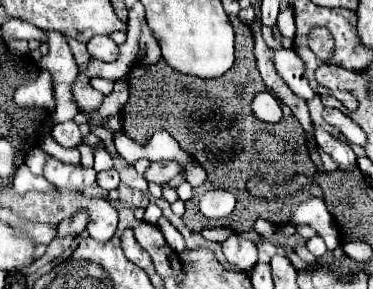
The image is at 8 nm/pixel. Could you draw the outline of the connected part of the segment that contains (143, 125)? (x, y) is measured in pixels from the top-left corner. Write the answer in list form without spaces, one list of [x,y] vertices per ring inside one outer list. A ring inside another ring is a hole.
[[[230,16],[230,22],[232,22],[234,32],[236,32],[236,62],[234,62],[234,68],[230,72],[226,72],[220,78],[202,80],[202,78],[180,74],[180,72],[172,70],[164,60],[160,60],[154,66],[134,64],[134,68],[130,70],[130,82],[128,82],[130,100],[122,108],[122,130],[126,132],[128,138],[136,140],[142,146],[158,130],[170,132],[170,136],[180,144],[180,148],[188,150],[188,152],[192,152],[192,148],[198,148],[196,152],[204,152],[204,148],[226,146],[232,138],[240,140],[240,144],[242,144],[240,156],[216,162],[213,165],[215,171],[211,172],[214,174],[212,176],[209,174],[204,186],[196,188],[196,194],[217,188],[230,190],[238,200],[238,208],[228,218],[206,220],[200,214],[196,200],[186,202],[186,212],[184,212],[182,220],[190,228],[190,232],[194,232],[194,234],[202,232],[204,228],[218,228],[218,226],[232,228],[236,234],[250,232],[254,222],[258,218],[262,218],[262,214],[260,214],[260,200],[262,198],[256,198],[246,190],[246,182],[252,176],[264,176],[264,178],[270,178],[274,182],[284,182],[290,176],[298,173],[305,174],[308,178],[316,176],[316,167],[304,149],[304,130],[286,104],[282,104],[284,116],[276,124],[262,122],[254,116],[252,100],[258,92],[264,92],[266,88],[264,88],[264,82],[262,82],[260,72],[256,68],[252,32],[250,32],[250,26],[244,24],[238,16]],[[208,110],[220,112],[218,126],[222,126],[222,130],[210,138],[206,138],[206,136],[192,138],[192,134],[188,132],[188,126],[186,126],[188,114],[194,114],[200,120],[200,116],[206,114]]]

